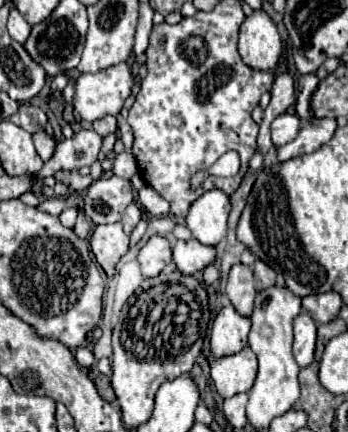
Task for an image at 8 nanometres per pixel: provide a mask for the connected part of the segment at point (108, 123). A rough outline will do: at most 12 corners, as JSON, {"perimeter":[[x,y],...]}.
{"perimeter":[[115,116],[93,121],[93,129],[103,138],[115,134]]}

